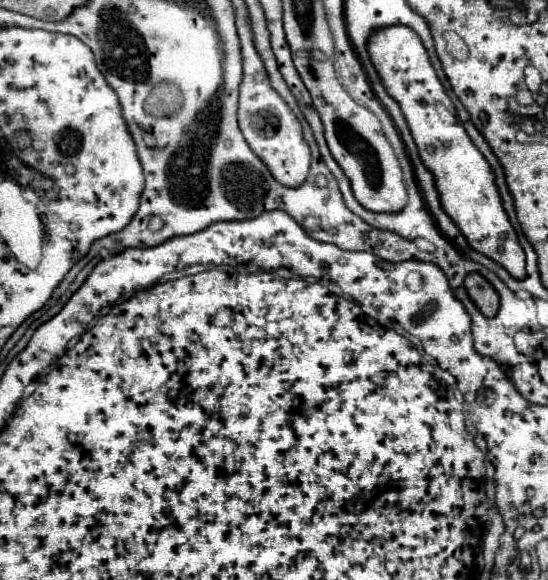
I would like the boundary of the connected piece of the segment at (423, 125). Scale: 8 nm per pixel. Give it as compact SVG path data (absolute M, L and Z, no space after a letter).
M393 25L375 31L369 39L367 49L387 93L401 105L425 167L435 175L435 185L445 213L455 221L455 225L461 229L475 251L497 261L515 279L523 279L525 253L503 209L493 169L489 169L489 163L485 161L485 157L481 157L481 151L469 141L469 137L465 137L465 129L461 129L461 123L455 117L447 121L443 119L443 111L455 115L455 107L447 97L441 81L437 79L437 73L419 35L405 25Z

